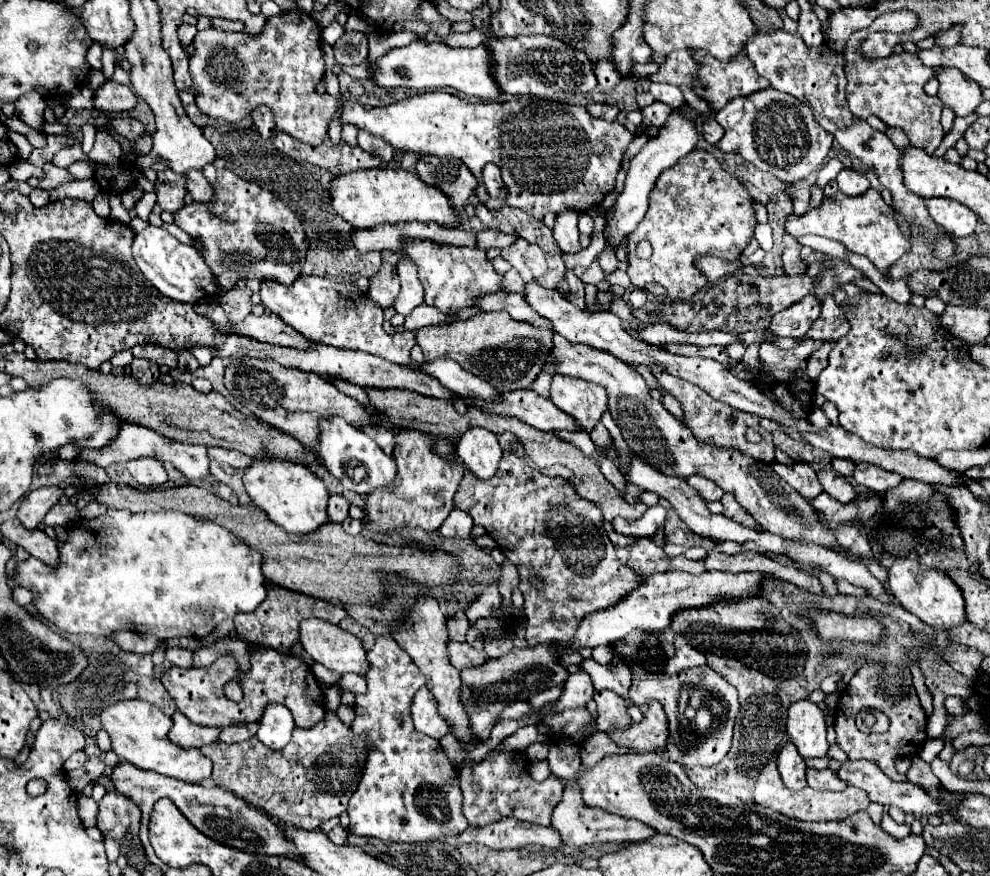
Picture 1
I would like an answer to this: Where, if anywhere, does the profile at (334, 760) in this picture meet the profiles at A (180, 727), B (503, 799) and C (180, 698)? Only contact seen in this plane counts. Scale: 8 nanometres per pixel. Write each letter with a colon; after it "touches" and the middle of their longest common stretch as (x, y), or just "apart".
A: touches (210, 743)
B: apart
C: touches (314, 723)

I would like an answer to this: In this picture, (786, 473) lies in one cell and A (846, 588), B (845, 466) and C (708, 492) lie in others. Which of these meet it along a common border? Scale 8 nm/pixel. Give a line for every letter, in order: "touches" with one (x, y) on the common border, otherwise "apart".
A: apart
B: apart
C: apart

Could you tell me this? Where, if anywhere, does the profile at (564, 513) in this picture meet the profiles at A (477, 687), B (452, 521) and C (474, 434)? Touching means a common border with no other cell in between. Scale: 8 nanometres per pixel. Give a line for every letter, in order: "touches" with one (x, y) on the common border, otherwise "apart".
A: touches (542, 643)
B: touches (467, 513)
C: touches (478, 477)

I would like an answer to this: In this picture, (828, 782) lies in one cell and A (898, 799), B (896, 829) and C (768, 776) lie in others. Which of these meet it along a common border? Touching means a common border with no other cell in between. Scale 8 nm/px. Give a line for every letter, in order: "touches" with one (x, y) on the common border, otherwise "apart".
A: touches (840, 779)
B: apart
C: touches (826, 790)

